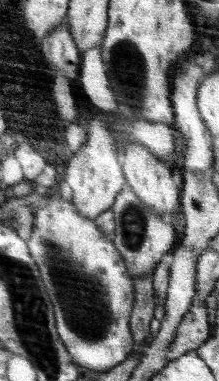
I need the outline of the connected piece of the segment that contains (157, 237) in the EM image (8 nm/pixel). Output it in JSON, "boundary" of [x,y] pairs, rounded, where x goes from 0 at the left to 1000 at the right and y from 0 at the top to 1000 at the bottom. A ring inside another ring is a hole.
{"boundary":[[[589,483],[539,514],[511,549],[534,570],[534,604],[516,614],[516,627],[584,685],[589,714],[616,730],[671,717],[708,719],[753,667],[785,659],[808,640],[808,598],[790,588],[763,588],[753,564],[662,533]]]}

